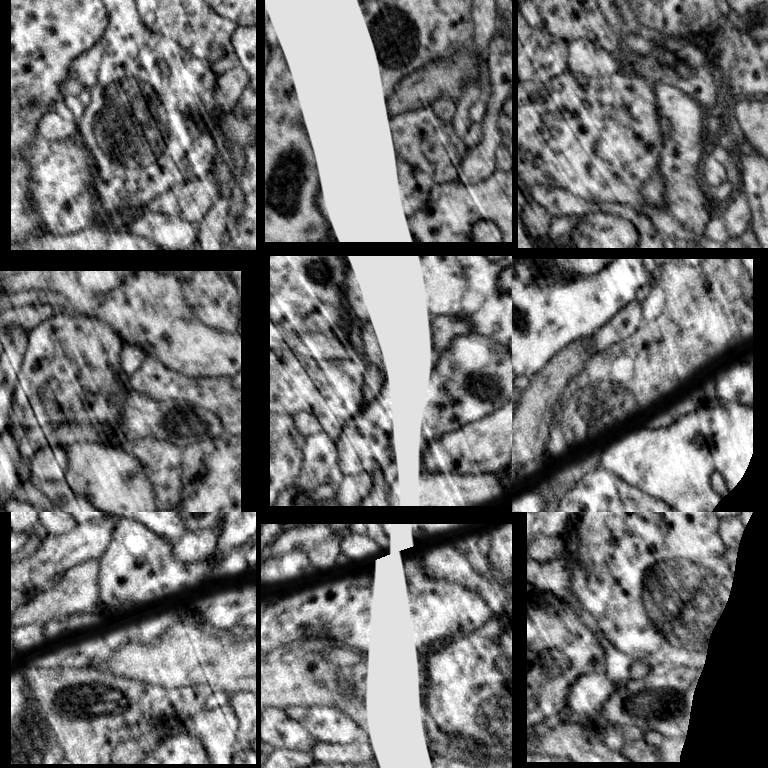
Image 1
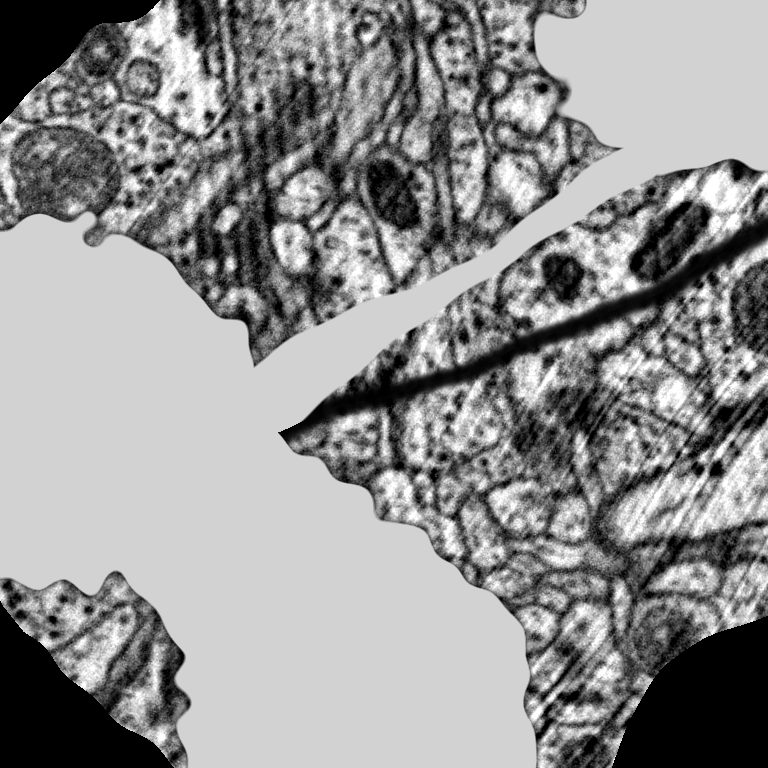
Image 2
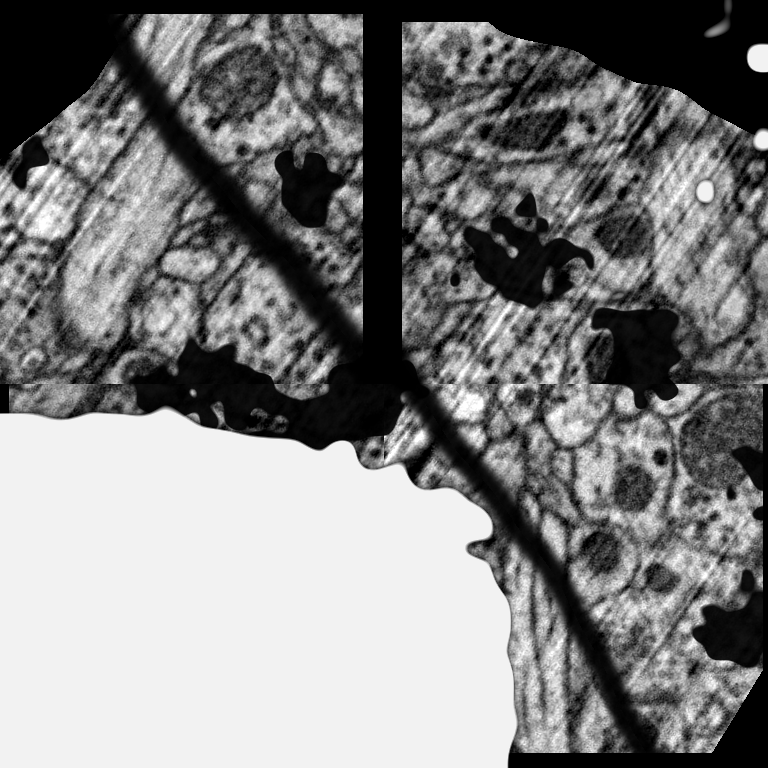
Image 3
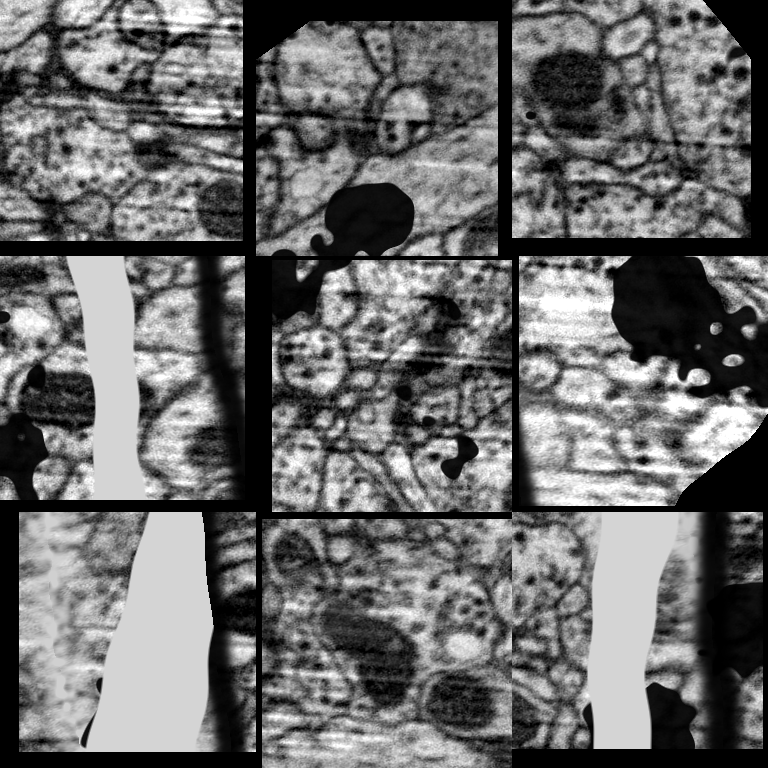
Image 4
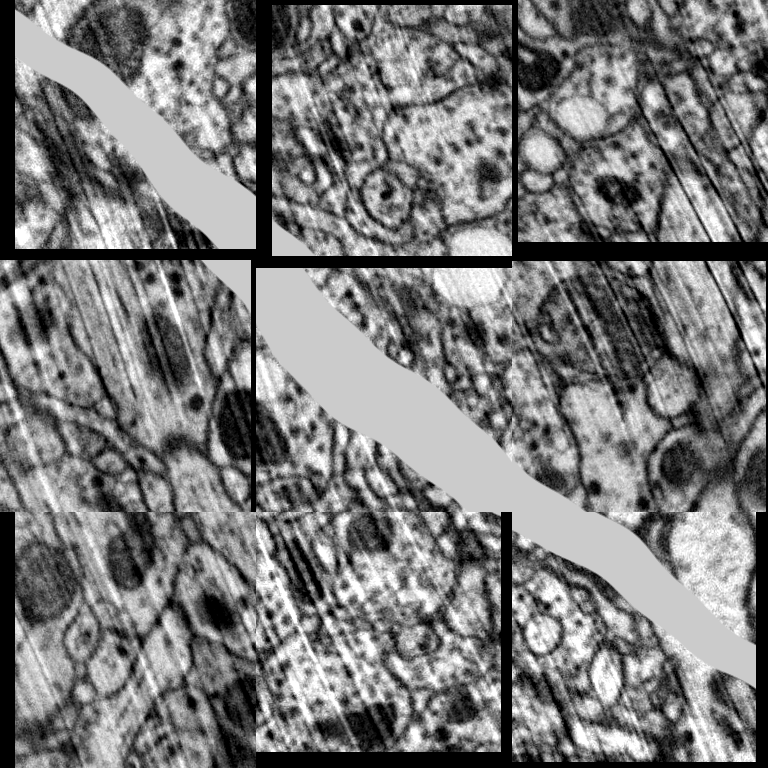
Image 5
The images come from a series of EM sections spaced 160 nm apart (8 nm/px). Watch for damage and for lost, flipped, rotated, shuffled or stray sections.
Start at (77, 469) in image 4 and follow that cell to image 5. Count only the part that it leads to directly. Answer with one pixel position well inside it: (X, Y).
(109, 671)

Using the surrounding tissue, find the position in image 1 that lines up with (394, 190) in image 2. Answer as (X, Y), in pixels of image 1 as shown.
(510, 376)

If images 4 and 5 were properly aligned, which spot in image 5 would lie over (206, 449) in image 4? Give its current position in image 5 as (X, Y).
(118, 566)

